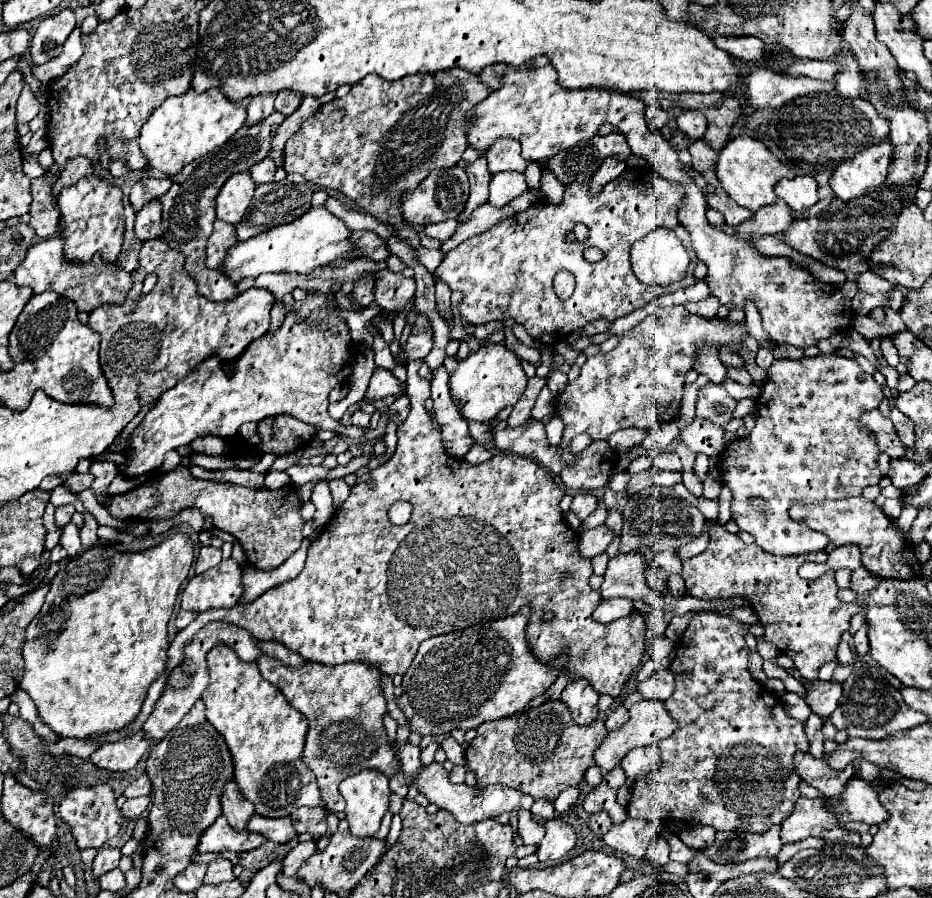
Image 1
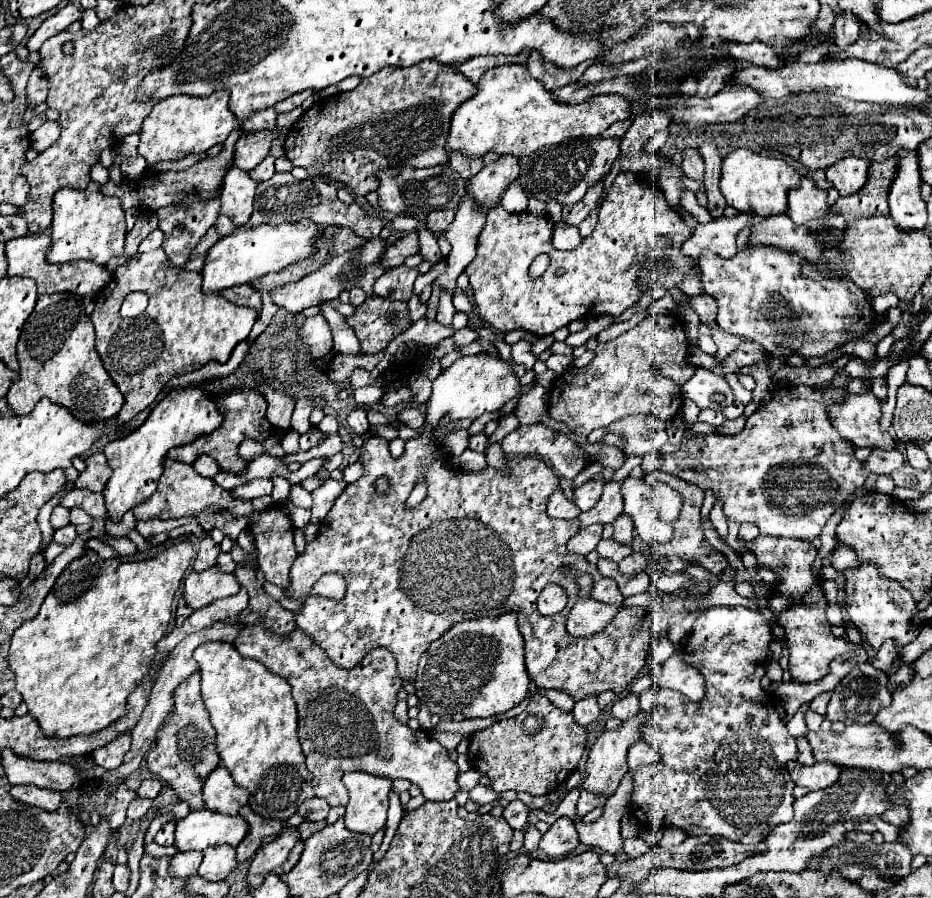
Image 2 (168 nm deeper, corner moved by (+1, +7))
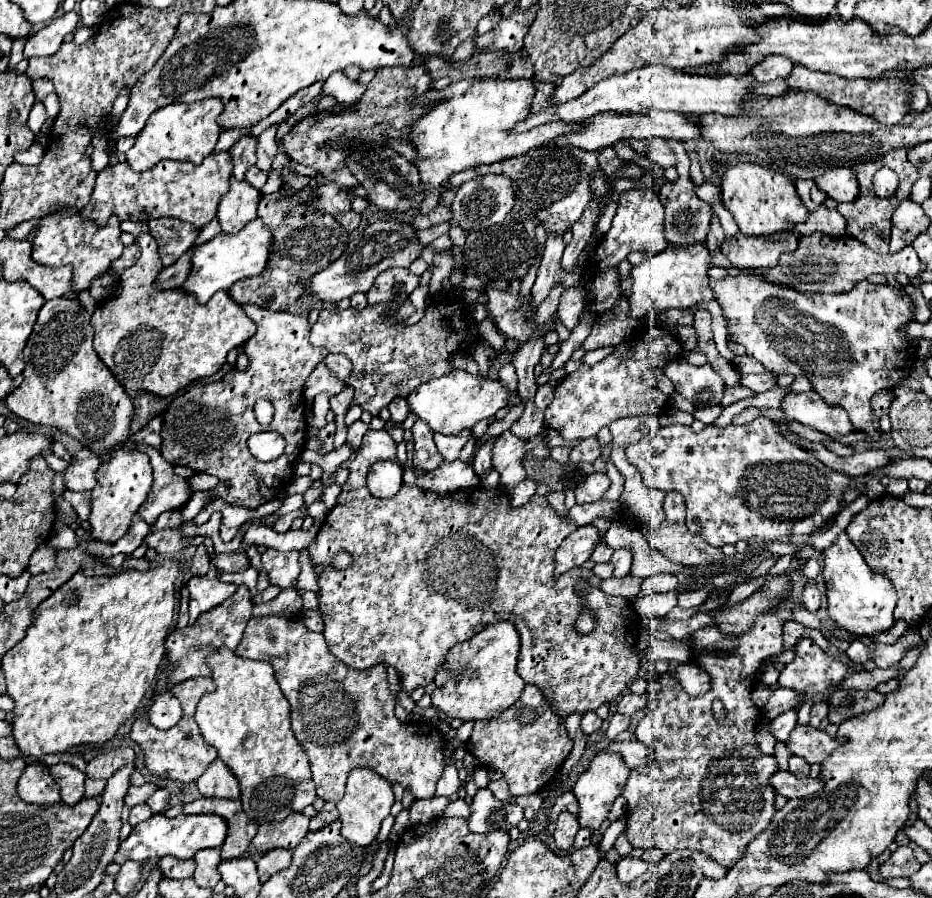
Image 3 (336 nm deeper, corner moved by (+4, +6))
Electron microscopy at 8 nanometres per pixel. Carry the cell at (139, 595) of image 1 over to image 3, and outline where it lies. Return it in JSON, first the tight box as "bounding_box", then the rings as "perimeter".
{"bounding_box":[2,562,182,756],"perimeter":[[[164,562],[158,568],[150,568],[148,572],[136,572],[128,570],[116,576],[98,576],[90,578],[84,572],[76,572],[70,582],[60,586],[50,598],[40,602],[32,612],[32,624],[26,630],[26,636],[4,654],[2,658],[2,672],[6,678],[6,694],[14,700],[14,720],[12,720],[12,736],[16,740],[16,746],[24,756],[44,756],[44,754],[58,754],[68,752],[72,746],[84,746],[84,744],[106,744],[110,742],[122,724],[126,724],[138,710],[140,702],[144,702],[148,690],[154,684],[154,676],[158,674],[158,668],[164,658],[164,640],[168,634],[168,626],[174,616],[174,582],[182,570],[182,564],[178,562]]]}

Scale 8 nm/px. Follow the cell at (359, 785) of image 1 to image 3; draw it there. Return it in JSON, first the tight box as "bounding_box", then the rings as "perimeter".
{"bounding_box":[336,768,394,848],"perimeter":[[[366,768],[352,770],[346,782],[346,794],[340,802],[336,802],[336,808],[340,812],[340,822],[342,822],[342,836],[362,848],[370,846],[378,836],[382,820],[390,814],[392,804],[394,804],[394,792],[384,778],[380,778],[376,772]]]}

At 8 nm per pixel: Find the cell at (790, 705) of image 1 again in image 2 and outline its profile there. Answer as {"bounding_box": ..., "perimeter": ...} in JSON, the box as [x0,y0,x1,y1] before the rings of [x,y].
{"bounding_box":[787,703,809,737],"perimeter":[[[803,703],[803,705],[797,709],[797,713],[787,721],[787,729],[791,731],[793,737],[799,737],[799,735],[803,735],[803,733],[807,731],[807,725],[805,725],[805,715],[807,715],[807,711],[809,711],[809,703]]]}

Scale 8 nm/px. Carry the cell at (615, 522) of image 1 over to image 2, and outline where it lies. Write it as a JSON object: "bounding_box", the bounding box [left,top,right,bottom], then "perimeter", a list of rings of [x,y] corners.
{"bounding_box":[613,513,633,543],"perimeter":[[[621,513],[615,521],[613,521],[613,539],[619,543],[631,543],[633,541],[633,521],[631,517],[627,517],[625,513]]]}

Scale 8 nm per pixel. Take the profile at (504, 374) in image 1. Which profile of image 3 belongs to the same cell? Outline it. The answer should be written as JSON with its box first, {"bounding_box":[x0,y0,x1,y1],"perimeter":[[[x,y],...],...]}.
{"bounding_box":[406,370,508,436],"perimeter":[[[454,370],[442,378],[428,380],[420,384],[412,394],[406,398],[408,410],[424,420],[432,432],[440,432],[446,436],[456,436],[462,430],[472,430],[472,426],[484,418],[496,416],[498,410],[508,406],[508,390],[502,382],[490,380],[486,376],[474,378],[464,370]]]}

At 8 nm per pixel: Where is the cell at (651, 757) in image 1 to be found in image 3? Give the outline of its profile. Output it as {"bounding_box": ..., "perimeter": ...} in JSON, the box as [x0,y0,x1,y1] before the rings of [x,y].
{"bounding_box":[606,740,652,770],"perimeter":[[[636,740],[636,742],[610,742],[606,750],[620,754],[624,764],[630,770],[638,768],[638,766],[644,766],[652,758],[650,748],[644,742],[640,742],[640,740]]]}

